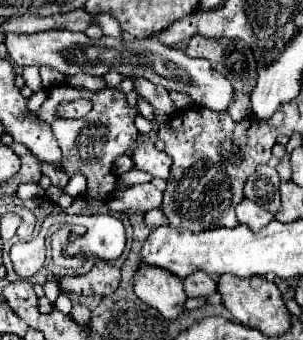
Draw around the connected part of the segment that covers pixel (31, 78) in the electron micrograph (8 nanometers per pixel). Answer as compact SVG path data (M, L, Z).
M24 67L22 77L26 81L26 85L36 93L42 89L42 81L40 81L39 67Z

